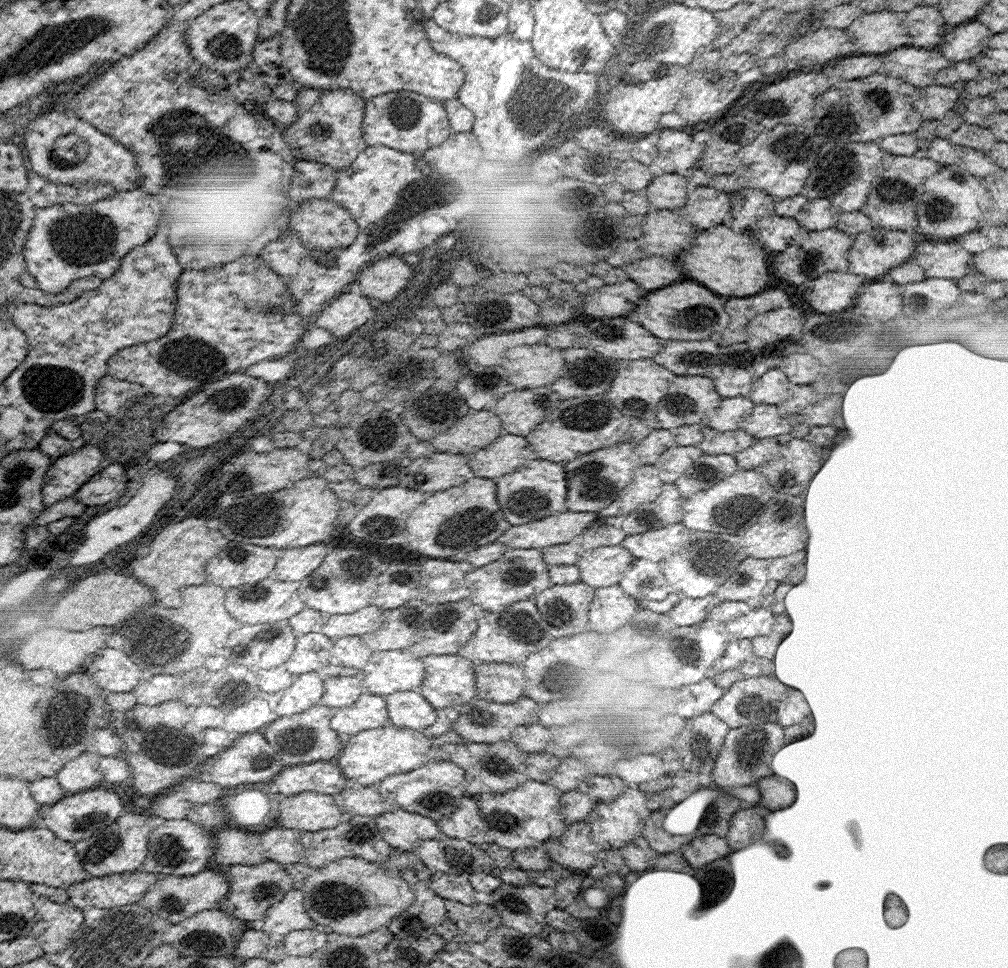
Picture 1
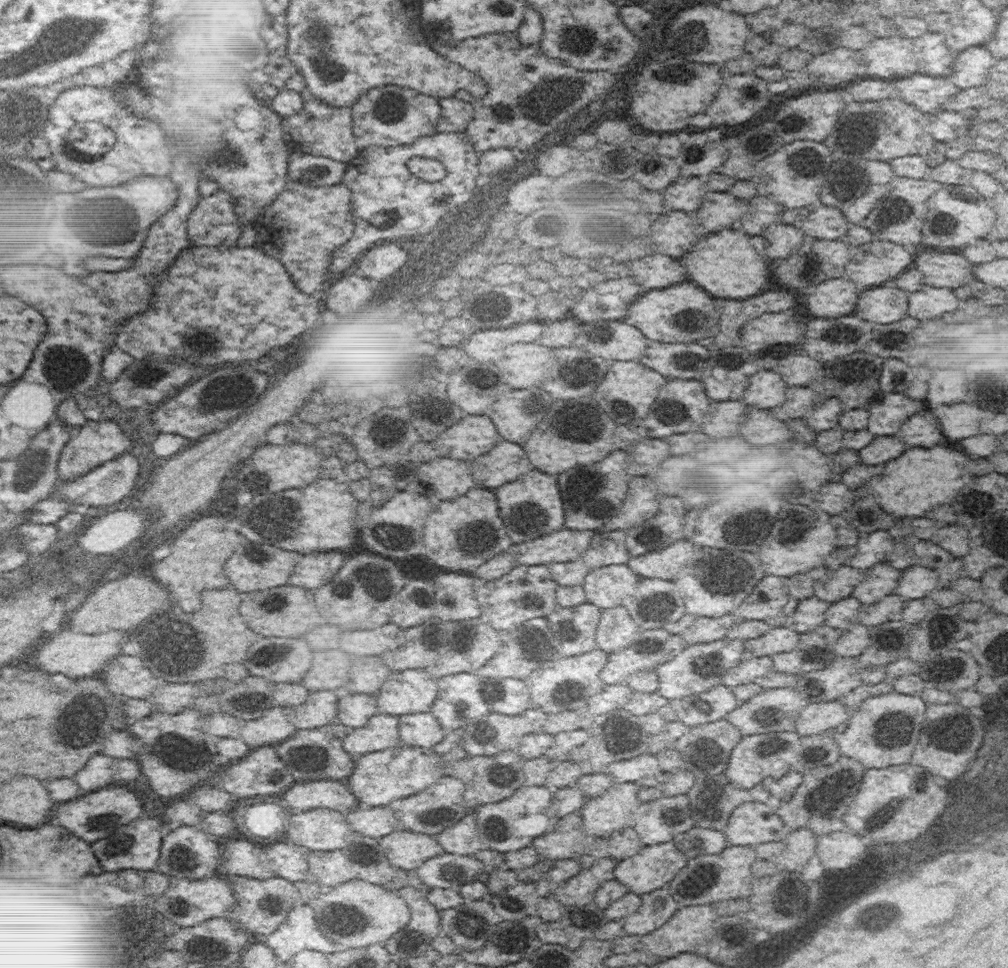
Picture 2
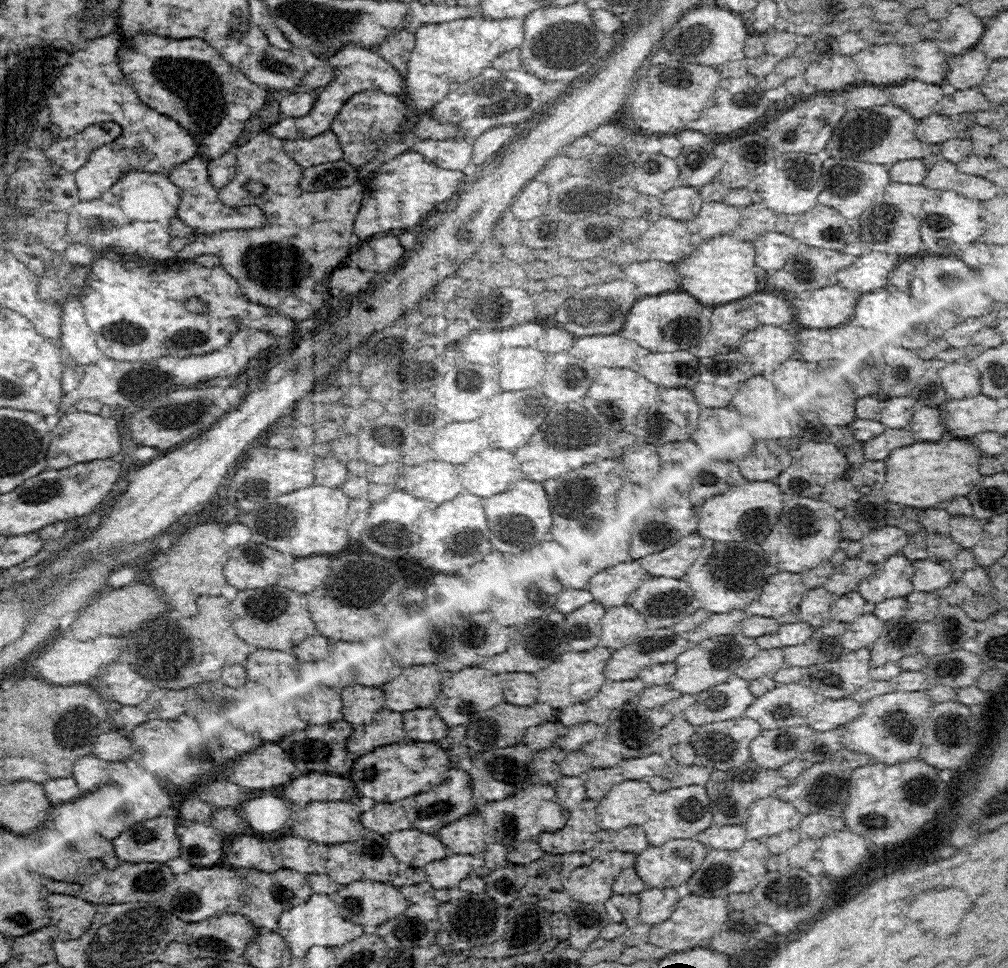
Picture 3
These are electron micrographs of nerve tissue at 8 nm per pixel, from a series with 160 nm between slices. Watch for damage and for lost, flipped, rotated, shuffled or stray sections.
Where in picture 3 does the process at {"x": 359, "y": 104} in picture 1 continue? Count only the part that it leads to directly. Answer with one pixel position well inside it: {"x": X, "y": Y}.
{"x": 308, "y": 153}

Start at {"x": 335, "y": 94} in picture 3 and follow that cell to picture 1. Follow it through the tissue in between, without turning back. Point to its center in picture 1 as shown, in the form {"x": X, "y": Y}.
{"x": 353, "y": 28}

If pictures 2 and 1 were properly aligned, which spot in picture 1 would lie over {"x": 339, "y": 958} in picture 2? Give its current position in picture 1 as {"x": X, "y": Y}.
{"x": 333, "y": 936}

